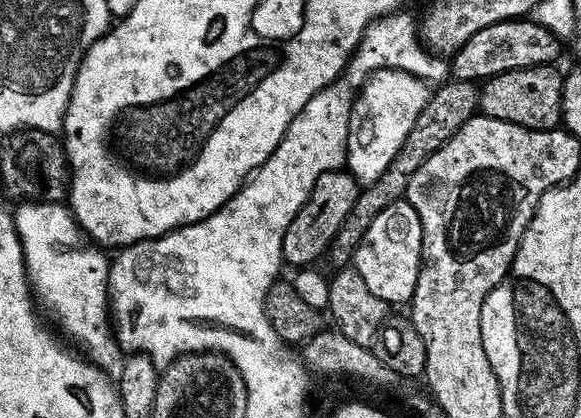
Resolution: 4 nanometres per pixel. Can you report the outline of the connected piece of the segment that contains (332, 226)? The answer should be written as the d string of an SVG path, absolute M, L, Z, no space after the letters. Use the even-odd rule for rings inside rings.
M339 169L320 173L320 177L316 177L316 185L312 185L306 203L298 210L296 217L292 217L288 229L284 229L282 234L283 264L291 263L291 268L294 269L317 264L317 259L327 254L330 242L350 216L354 202L358 200L359 190L360 184L354 180L349 170Z

